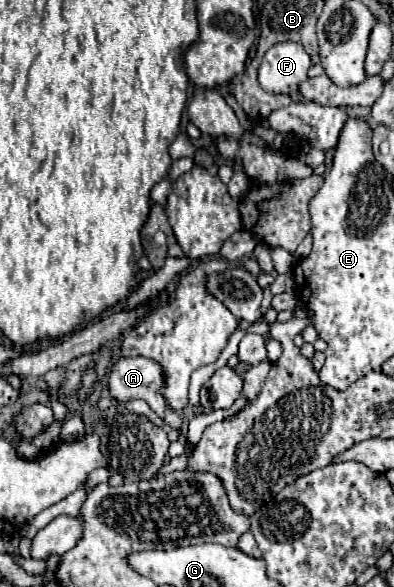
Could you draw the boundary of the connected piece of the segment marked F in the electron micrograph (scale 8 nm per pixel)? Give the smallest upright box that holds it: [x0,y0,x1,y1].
[259,43,311,95]

